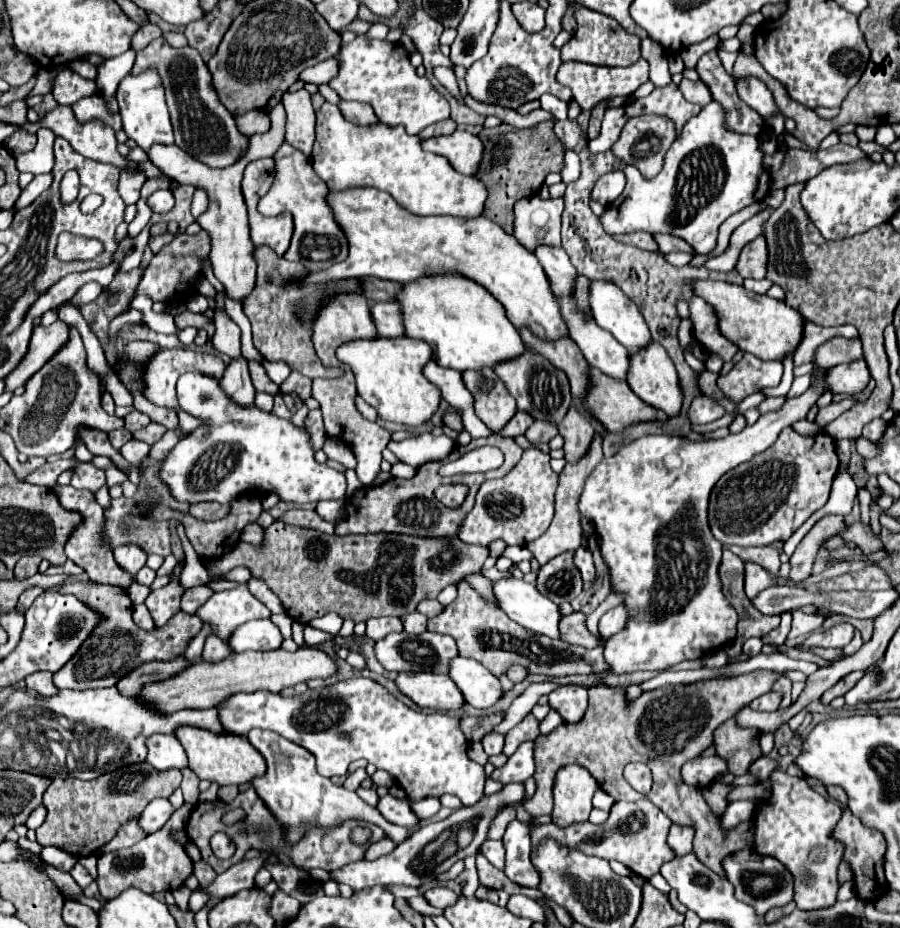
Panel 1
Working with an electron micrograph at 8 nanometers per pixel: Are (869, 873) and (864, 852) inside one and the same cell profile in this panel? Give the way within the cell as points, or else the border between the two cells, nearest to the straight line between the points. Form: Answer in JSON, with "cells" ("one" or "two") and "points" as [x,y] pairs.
{"cells":"one","points":[[869,863]]}

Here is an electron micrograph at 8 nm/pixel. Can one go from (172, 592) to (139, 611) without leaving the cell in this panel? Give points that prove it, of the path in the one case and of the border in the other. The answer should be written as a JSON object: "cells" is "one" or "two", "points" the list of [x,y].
{"cells":"two","points":[[144,604],[146,605],[146,608],[148,608],[148,610],[150,611],[151,619],[154,619],[154,622],[156,623],[157,627]]}

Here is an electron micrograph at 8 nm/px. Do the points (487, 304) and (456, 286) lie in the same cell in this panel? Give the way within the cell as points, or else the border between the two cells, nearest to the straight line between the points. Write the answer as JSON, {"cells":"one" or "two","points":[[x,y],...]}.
{"cells":"one","points":[[470,302]]}

